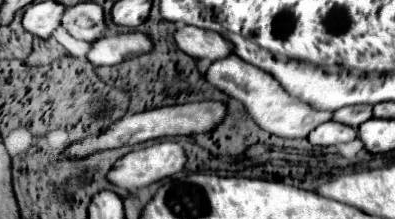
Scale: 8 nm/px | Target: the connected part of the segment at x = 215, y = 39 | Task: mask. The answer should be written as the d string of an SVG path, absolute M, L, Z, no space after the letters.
M183 25L183 27L179 27L175 31L173 39L175 39L175 45L183 53L191 55L193 59L215 61L215 59L223 59L223 57L233 53L229 41L225 41L219 33L207 31L207 29L199 29L199 27Z

